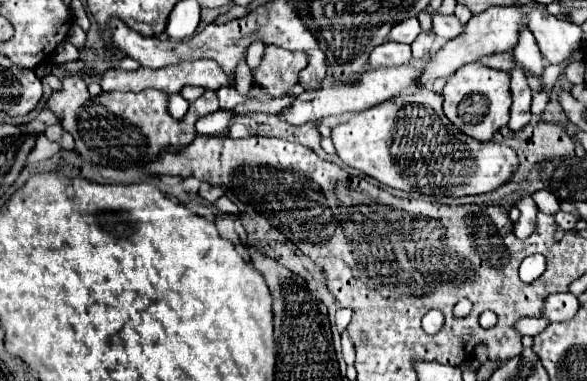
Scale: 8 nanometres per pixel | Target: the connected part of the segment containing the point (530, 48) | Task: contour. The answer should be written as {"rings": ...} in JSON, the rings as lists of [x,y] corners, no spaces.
{"rings":[[[523,25],[523,35],[519,37],[519,43],[515,47],[515,53],[513,53],[517,65],[531,77],[537,77],[541,79],[543,75],[543,69],[545,69],[545,61],[543,61],[543,55],[535,43],[535,37],[533,33],[527,29],[527,25]]]}

